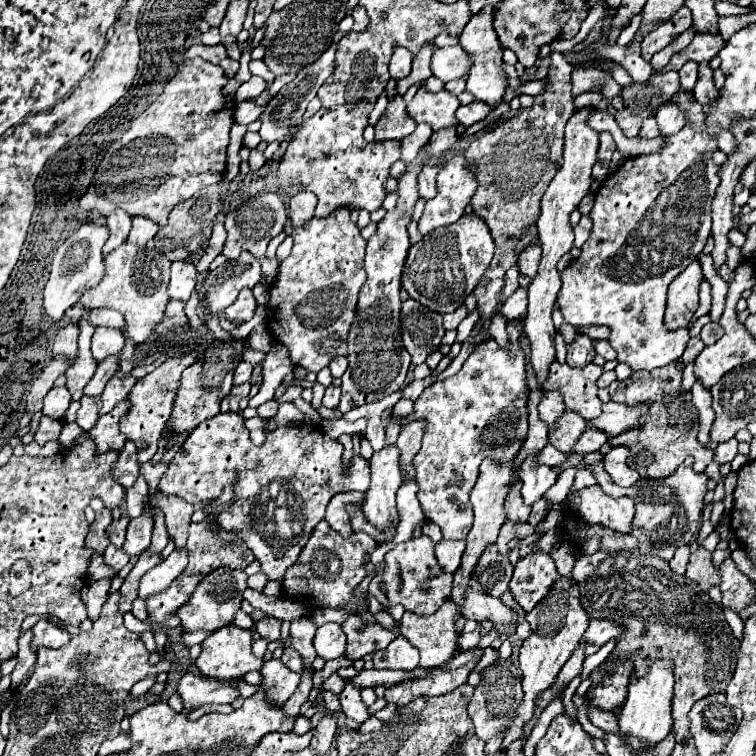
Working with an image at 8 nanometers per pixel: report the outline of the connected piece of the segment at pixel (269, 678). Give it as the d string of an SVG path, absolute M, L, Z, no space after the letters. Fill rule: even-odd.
M276 658L268 660L260 674L264 676L262 680L264 692L268 700L276 706L284 706L284 702L294 694L294 690L300 684L300 674L292 672L286 664L282 664L282 660Z

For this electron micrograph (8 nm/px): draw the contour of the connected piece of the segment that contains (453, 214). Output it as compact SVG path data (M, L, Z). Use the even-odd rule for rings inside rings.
M458 152L438 172L436 176L438 194L426 202L424 214L418 222L422 234L428 234L438 226L448 226L464 214L464 208L468 206L478 186L476 176L468 170L466 164L468 160L464 152Z

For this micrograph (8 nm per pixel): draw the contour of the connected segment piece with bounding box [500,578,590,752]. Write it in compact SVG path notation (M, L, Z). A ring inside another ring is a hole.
M558 578L550 594L532 610L526 614L526 620L532 628L532 636L528 636L522 646L520 646L520 670L522 670L522 690L524 690L524 700L516 708L516 718L510 722L510 726L504 728L504 740L500 744L500 750L506 752L508 746L514 740L520 740L524 736L524 726L534 718L536 710L536 700L538 696L552 688L556 682L556 676L560 668L566 664L570 654L576 650L582 634L588 628L590 618L586 616L584 608L580 606L580 594L578 594L578 584L574 580Z

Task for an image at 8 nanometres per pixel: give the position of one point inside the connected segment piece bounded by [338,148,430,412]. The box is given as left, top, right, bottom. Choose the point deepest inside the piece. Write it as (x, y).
(377, 362)

